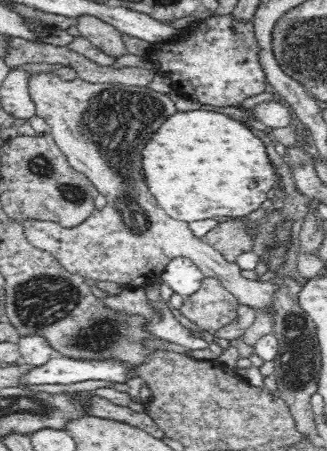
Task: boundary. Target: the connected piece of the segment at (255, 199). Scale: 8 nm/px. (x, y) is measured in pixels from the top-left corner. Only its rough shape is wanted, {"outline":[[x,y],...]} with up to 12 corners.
{"outline":[[196,109],[143,152],[176,221],[247,217],[275,186],[265,142]]}

